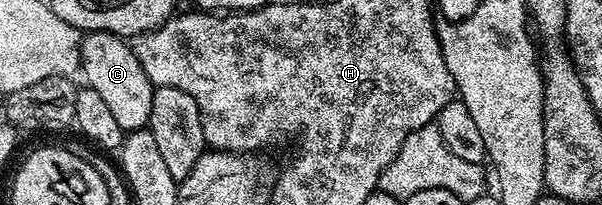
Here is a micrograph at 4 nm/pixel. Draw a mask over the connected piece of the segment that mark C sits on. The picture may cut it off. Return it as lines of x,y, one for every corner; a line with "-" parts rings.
92,30
84,33
79,47
79,60
81,63
81,74
87,77
86,85
105,104
109,104
109,113
117,119
117,124
121,124
124,132
144,129
150,120
150,108
153,107
153,96
156,87
152,86
149,76
145,76
145,68
141,68
141,60
131,51
130,45
118,34
111,34
108,30

